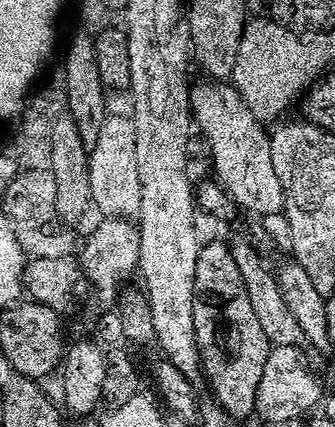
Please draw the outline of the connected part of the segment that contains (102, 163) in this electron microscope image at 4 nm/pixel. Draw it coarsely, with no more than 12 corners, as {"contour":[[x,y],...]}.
{"contour":[[131,115],[104,117],[88,154],[101,217],[139,213]]}

